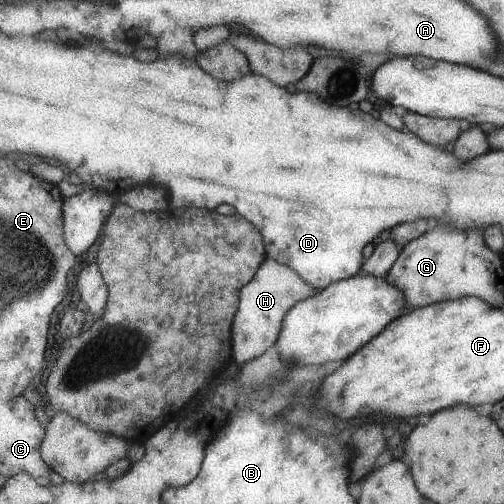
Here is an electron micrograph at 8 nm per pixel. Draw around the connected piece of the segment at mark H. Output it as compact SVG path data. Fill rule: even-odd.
M267 258L255 278L242 290L240 307L232 328L234 360L237 364L245 364L275 345L283 330L284 318L288 310L298 302L307 300L317 293L317 288L305 282L293 268L275 259Z

